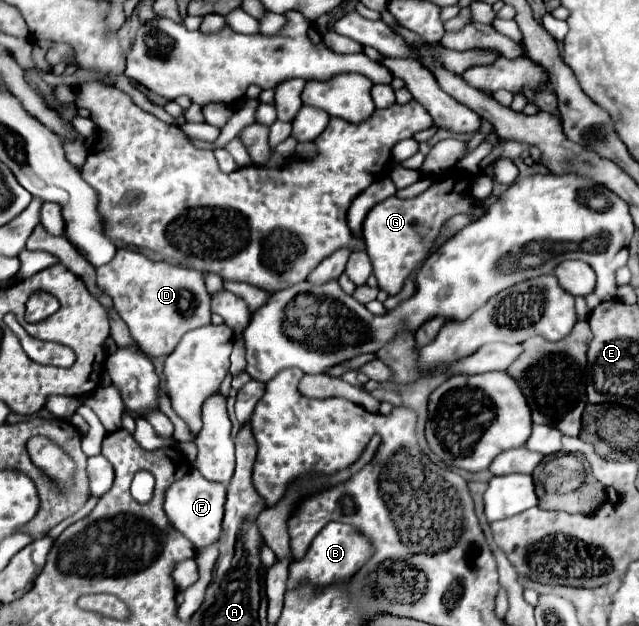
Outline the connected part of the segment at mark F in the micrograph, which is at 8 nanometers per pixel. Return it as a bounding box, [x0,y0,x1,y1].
[165,470,225,550]

